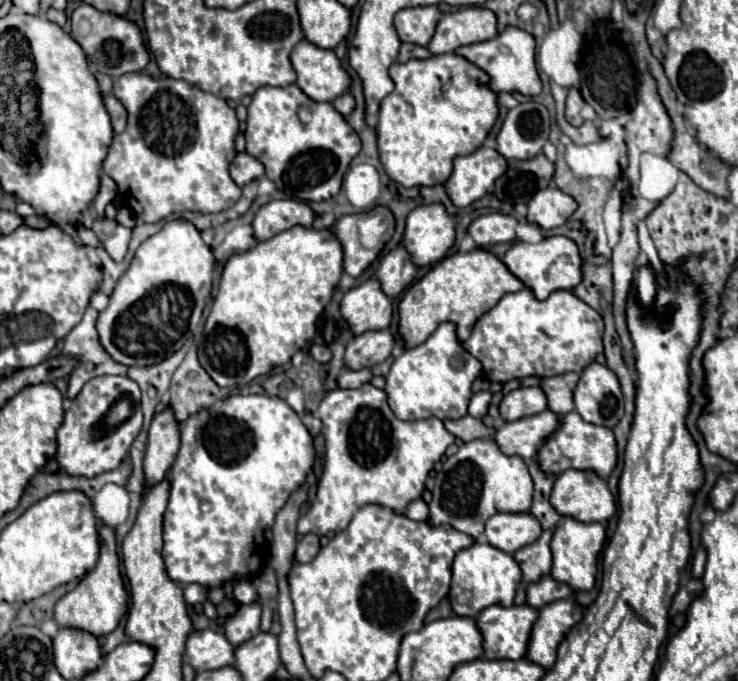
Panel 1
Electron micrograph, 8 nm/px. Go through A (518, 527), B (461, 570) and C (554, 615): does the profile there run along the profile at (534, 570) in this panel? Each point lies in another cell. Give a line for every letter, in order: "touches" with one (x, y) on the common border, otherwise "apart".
A: touches (528, 543)
B: touches (519, 565)
C: apart

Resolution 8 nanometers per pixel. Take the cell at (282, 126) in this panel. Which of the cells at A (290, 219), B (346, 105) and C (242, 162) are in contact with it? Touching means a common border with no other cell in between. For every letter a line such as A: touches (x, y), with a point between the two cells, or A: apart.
A: touches (294, 199)
B: touches (338, 111)
C: touches (258, 160)

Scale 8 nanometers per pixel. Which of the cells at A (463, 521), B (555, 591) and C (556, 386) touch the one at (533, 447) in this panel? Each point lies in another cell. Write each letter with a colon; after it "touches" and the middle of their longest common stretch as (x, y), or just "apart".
A: touches (508, 454)
B: apart
C: touches (554, 411)

